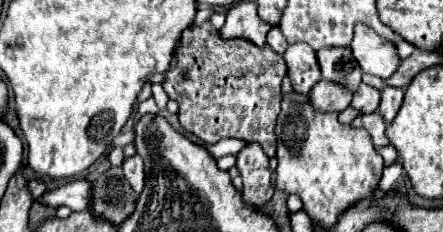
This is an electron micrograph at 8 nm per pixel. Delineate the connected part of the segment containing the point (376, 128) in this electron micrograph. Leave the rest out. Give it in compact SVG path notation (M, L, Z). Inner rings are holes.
M371 112L371 114L359 114L353 122L353 128L365 128L369 130L369 136L373 140L373 146L387 146L389 140L385 136L385 122L381 118L379 112Z

